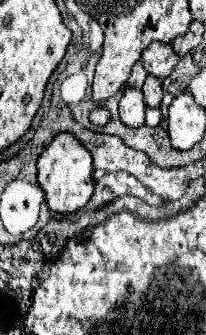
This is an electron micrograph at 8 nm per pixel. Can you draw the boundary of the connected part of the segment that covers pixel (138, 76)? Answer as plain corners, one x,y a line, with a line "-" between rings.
138,61
138,63
134,65
134,69
132,69
132,75
130,75
130,79
128,79
128,85
132,85
132,87
142,87
146,75
148,75
148,71
146,71
146,69
142,67
142,63

